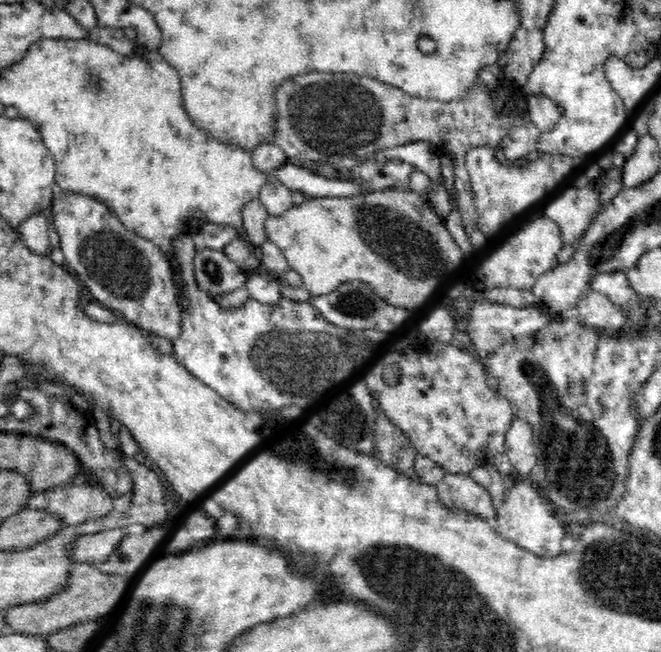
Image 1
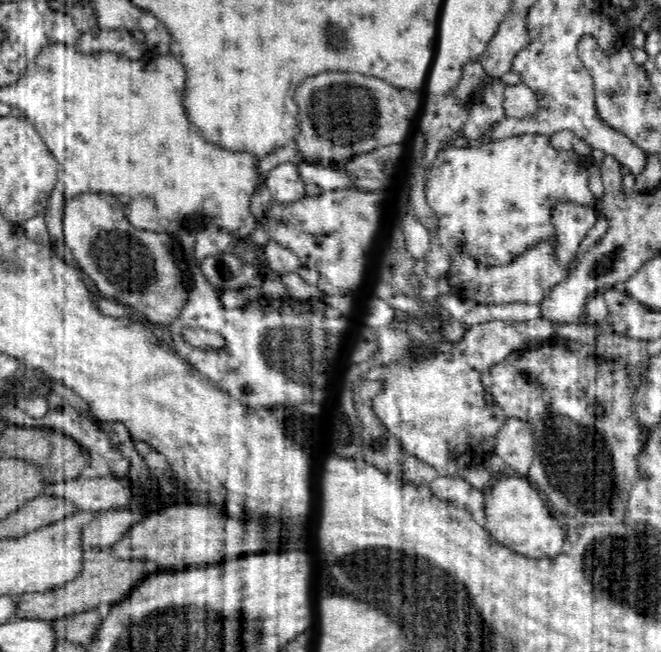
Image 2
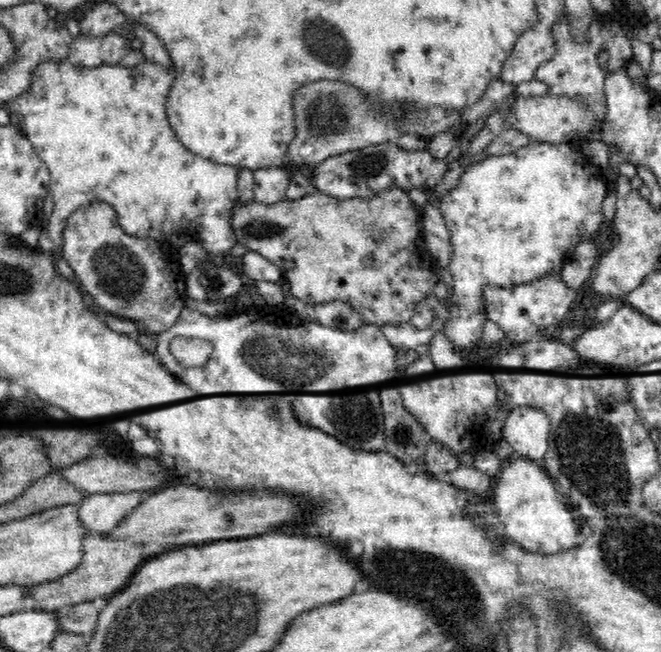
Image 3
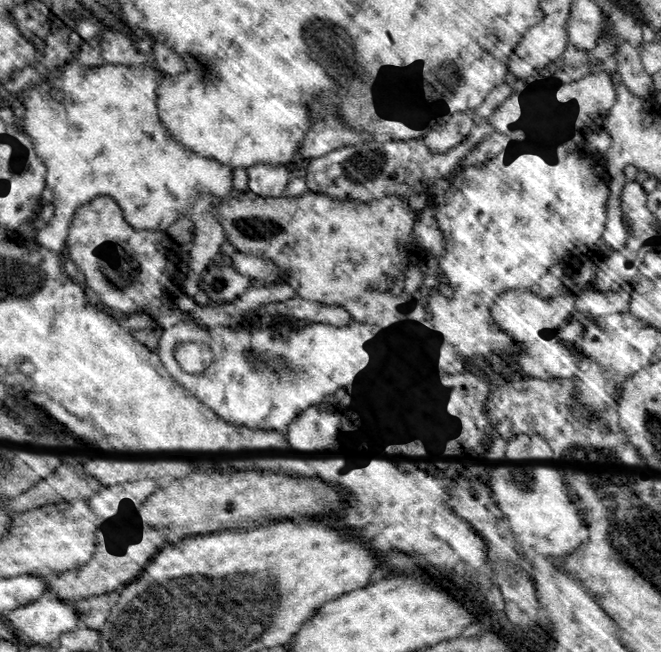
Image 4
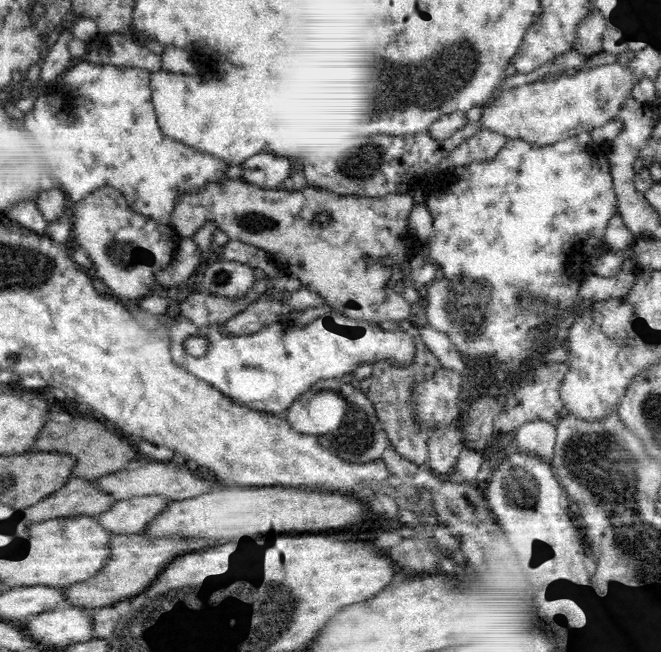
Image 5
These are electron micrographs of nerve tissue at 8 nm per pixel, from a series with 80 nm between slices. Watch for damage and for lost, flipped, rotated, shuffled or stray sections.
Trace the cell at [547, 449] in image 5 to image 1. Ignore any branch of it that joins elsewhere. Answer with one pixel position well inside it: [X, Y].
[520, 450]

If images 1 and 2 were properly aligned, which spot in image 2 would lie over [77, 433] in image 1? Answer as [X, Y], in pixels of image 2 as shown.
[76, 426]

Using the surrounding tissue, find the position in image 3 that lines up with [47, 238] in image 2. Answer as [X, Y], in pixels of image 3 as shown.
[42, 252]

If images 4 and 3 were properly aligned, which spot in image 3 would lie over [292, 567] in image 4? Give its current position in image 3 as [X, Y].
[291, 572]

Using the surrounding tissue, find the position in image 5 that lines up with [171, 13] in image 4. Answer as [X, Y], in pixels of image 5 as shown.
[171, 10]

